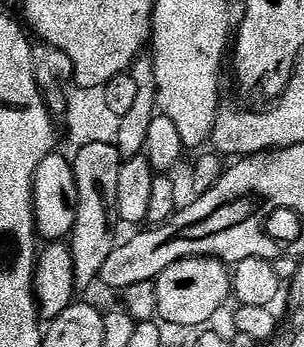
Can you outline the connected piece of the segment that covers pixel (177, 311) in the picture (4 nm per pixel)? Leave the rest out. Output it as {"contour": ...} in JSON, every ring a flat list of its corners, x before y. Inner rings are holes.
{"contour":[[209,256,189,257,168,266,154,281,157,290,158,315,166,322,186,330,202,329,223,308,227,296,232,295,231,272,228,265]]}

